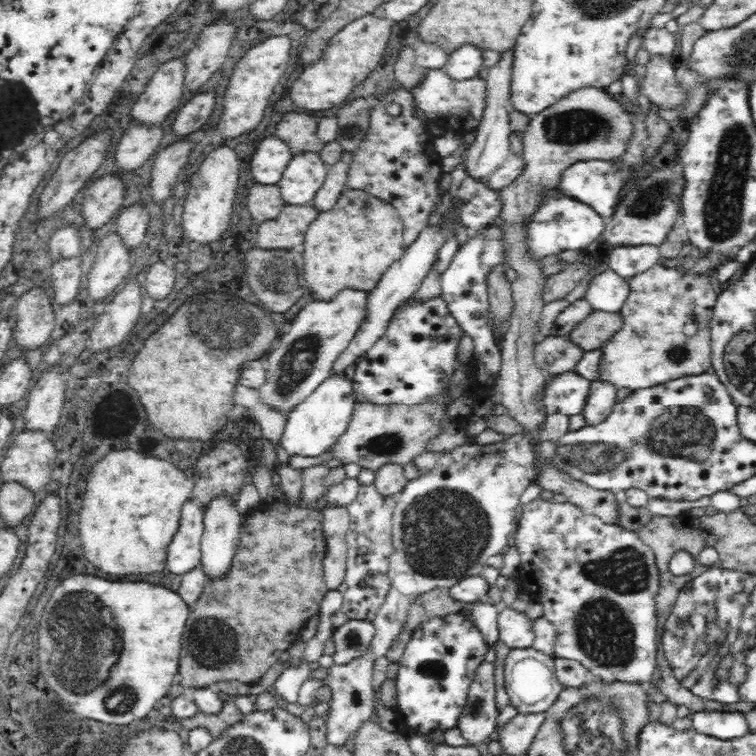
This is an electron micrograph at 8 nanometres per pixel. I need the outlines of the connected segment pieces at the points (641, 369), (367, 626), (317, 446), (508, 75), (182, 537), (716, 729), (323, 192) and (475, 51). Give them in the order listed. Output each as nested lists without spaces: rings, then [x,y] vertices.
[[[658,260],[654,266],[640,274],[627,279],[628,294],[617,310],[621,316],[621,327],[597,349],[596,376],[592,382],[604,382],[614,390],[637,390],[652,388],[665,382],[676,380],[684,375],[695,375],[711,372],[711,336],[709,322],[718,294],[712,286],[709,272],[682,270],[680,265],[666,266]]]
[[[350,620],[335,627],[331,639],[334,652],[331,656],[334,662],[345,663],[361,653],[373,637],[373,623],[363,620]]]
[[[332,371],[302,402],[299,402],[288,413],[282,445],[292,455],[302,457],[316,457],[328,451],[344,431],[353,415],[355,408],[353,401],[352,381],[345,371]]]
[[[515,46],[508,47],[507,49],[499,52],[500,58],[494,66],[490,66],[488,75],[485,78],[484,100],[485,105],[483,108],[483,114],[476,126],[476,142],[474,146],[468,150],[466,165],[468,165],[468,173],[483,179],[488,176],[496,167],[499,167],[511,154],[509,151],[508,136],[510,134],[511,127],[509,122],[509,115],[512,112],[510,101],[508,96],[511,93],[512,82],[512,68],[514,66]]]
[[[193,501],[181,509],[180,522],[166,546],[166,572],[184,574],[201,562],[201,536],[203,508],[199,508]]]
[[[697,712],[690,715],[692,730],[720,740],[737,739],[746,735],[748,724],[738,712]]]
[[[341,159],[327,167],[324,182],[310,201],[310,205],[318,212],[324,212],[332,208],[342,190],[347,188],[346,175],[348,167],[349,164],[342,162]]]
[[[462,45],[447,53],[441,68],[454,80],[466,80],[476,77],[482,66],[481,50],[473,45]]]

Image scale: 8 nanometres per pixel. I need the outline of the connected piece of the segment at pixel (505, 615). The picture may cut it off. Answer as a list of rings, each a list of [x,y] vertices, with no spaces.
[[[504,607],[497,618],[499,639],[511,649],[534,646],[532,618],[523,612]]]

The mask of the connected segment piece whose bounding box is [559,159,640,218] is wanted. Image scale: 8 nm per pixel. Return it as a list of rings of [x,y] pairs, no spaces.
[[[596,159],[578,161],[564,169],[559,186],[564,193],[568,193],[576,200],[591,206],[601,217],[606,218],[613,213],[622,184],[624,184],[627,178],[635,177],[639,169],[640,166],[637,168],[633,167],[631,170],[616,170],[611,161]]]

